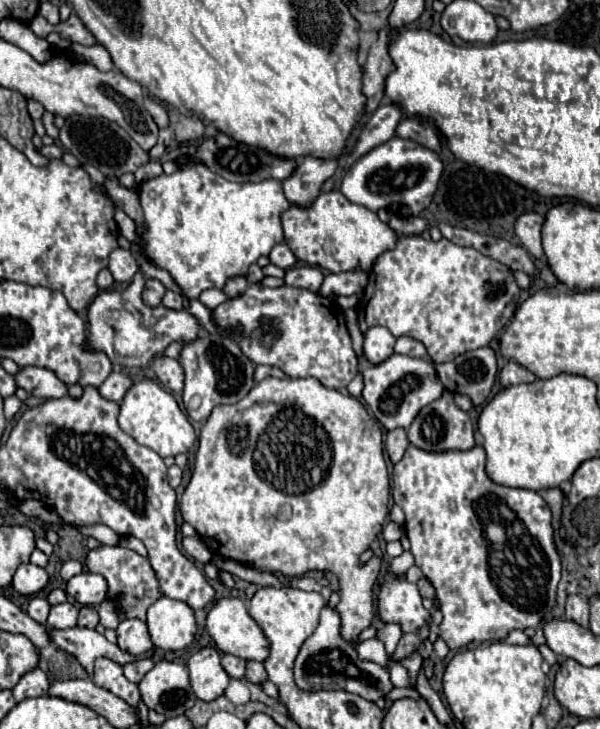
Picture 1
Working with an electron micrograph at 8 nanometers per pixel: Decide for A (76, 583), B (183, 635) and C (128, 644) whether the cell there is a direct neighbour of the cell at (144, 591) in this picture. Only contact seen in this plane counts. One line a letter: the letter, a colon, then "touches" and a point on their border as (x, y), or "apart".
A: touches (102, 576)
B: touches (150, 605)
C: touches (134, 617)

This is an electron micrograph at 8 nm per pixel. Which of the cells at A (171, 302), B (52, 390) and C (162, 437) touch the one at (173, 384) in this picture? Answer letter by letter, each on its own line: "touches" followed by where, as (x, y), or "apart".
A: apart
B: apart
C: touches (164, 387)

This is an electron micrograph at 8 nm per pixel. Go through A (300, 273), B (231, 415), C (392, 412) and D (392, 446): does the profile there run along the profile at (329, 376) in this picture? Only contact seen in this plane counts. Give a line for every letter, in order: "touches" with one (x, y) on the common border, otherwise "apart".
A: touches (300, 287)
B: touches (318, 380)
C: touches (357, 364)
D: apart

